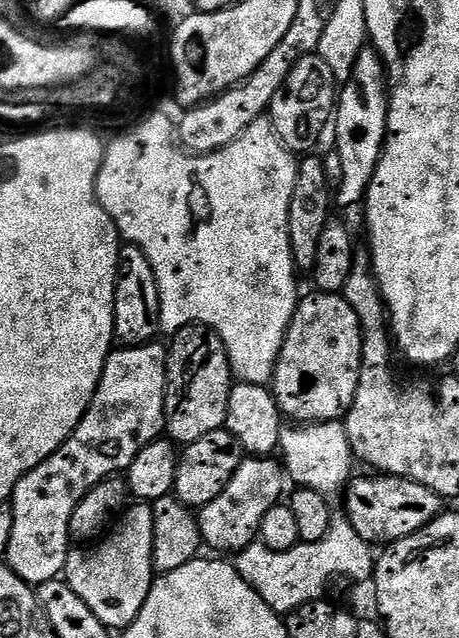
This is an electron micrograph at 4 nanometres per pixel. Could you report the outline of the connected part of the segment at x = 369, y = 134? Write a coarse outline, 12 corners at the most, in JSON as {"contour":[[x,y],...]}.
{"contour":[[366,48],[339,90],[335,111],[343,184],[353,206],[385,150],[387,75]]}

